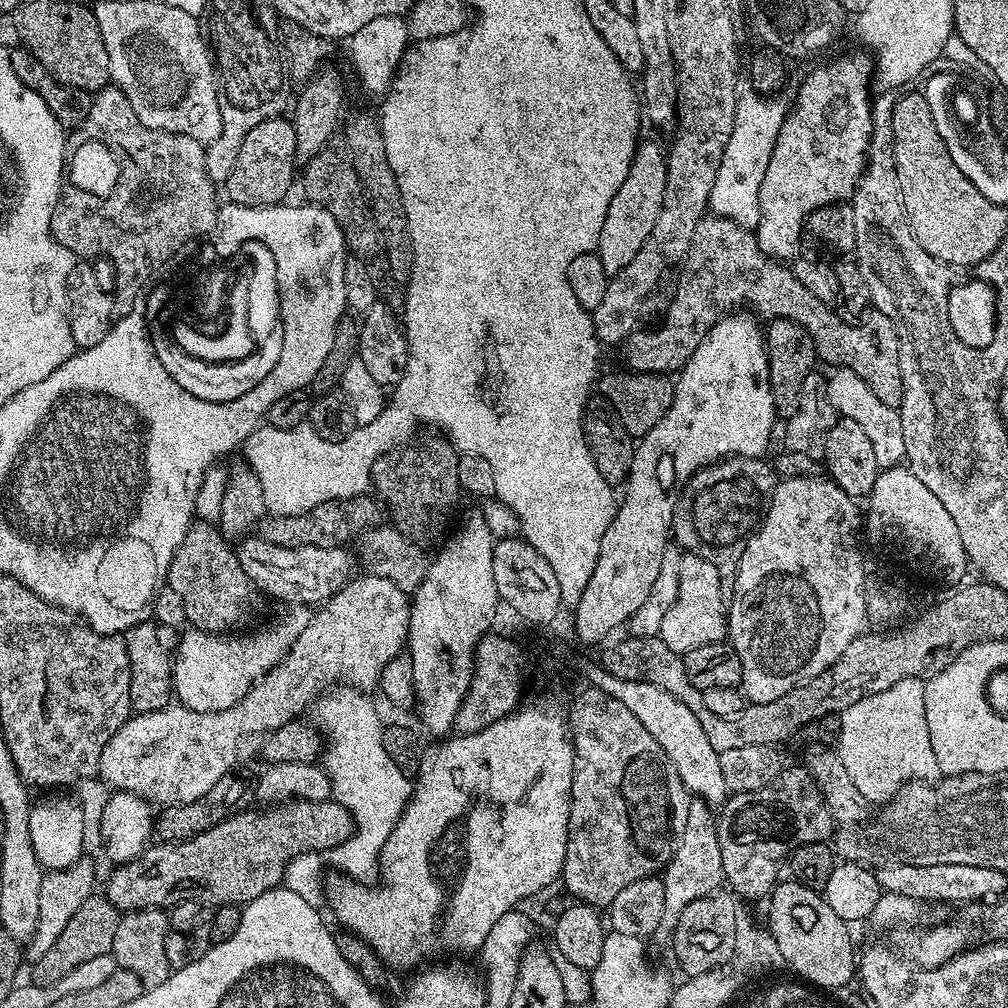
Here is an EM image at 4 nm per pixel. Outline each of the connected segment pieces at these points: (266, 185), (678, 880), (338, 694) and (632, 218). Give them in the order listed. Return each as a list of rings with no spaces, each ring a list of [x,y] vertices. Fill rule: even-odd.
[[[283,115],[258,122],[242,142],[226,181],[233,205],[242,208],[270,208],[285,199],[292,188],[292,163],[297,163],[296,139],[291,119]]]
[[[696,798],[688,805],[686,826],[672,855],[672,861],[665,866],[662,879],[666,890],[666,910],[662,914],[660,932],[671,934],[676,928],[676,920],[698,898],[711,896],[725,883],[722,870],[722,850],[718,846],[716,826],[718,820],[713,809],[704,800]]]
[[[333,687],[328,690],[333,692],[325,691],[315,701],[314,724],[324,743],[322,767],[332,783],[331,799],[350,813],[354,827],[360,831],[360,840],[352,840],[344,852],[332,852],[332,860],[364,876],[364,872],[372,868],[372,856],[376,856],[380,840],[388,836],[388,828],[392,828],[392,820],[396,820],[396,812],[400,812],[404,796],[408,796],[408,788],[404,788],[407,775],[401,765],[390,762],[390,757],[386,755],[382,746],[385,725],[380,724],[380,712],[368,697],[371,695],[355,687],[347,687]]]
[[[641,141],[637,145],[626,181],[618,188],[617,194],[606,210],[601,233],[596,243],[596,254],[602,262],[602,268],[611,278],[616,276],[627,263],[632,262],[642,243],[654,228],[655,219],[662,208],[662,197],[666,188],[667,157],[663,147],[654,142]]]

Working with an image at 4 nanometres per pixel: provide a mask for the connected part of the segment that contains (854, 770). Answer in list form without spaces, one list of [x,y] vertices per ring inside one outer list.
[[[918,676],[902,678],[902,682],[894,682],[881,692],[863,696],[857,704],[851,704],[839,713],[841,730],[835,737],[834,748],[840,753],[842,766],[846,766],[846,774],[850,774],[854,786],[873,805],[883,806],[900,793],[900,789],[909,782],[928,782],[932,775],[940,772],[938,762],[934,758],[934,746],[930,746],[930,730],[926,726],[926,694],[925,681]]]

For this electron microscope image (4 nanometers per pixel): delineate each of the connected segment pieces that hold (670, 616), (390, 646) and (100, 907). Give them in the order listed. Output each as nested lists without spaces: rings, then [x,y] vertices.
[[[685,555],[680,562],[678,598],[674,598],[674,606],[670,606],[666,618],[662,618],[660,640],[666,642],[670,650],[683,654],[698,646],[719,644],[727,634],[728,604],[722,590],[722,578],[718,578],[718,570],[714,570],[714,565],[706,562],[706,558]]]
[[[363,575],[349,579],[343,588],[315,609],[316,617],[294,636],[283,660],[271,668],[261,680],[257,680],[252,689],[244,695],[244,699],[239,700],[234,706],[221,712],[199,712],[190,710],[179,702],[173,702],[162,710],[129,716],[128,721],[118,730],[118,734],[110,738],[106,750],[102,750],[99,779],[104,779],[112,790],[132,792],[156,806],[175,806],[193,802],[209,793],[219,779],[236,770],[243,760],[250,759],[255,752],[257,755],[256,736],[267,737],[268,733],[286,726],[304,714],[300,712],[306,711],[307,708],[309,711],[314,697],[321,691],[320,684],[331,685],[331,680],[339,672],[345,672],[357,689],[375,689],[379,685],[384,667],[405,651],[410,622],[410,596],[398,586],[394,586],[390,578]]]
[[[94,894],[86,898],[86,902],[82,902],[78,909],[78,914],[70,918],[66,930],[58,934],[54,946],[50,946],[50,950],[46,950],[46,954],[42,954],[42,958],[38,958],[31,965],[31,979],[37,984],[53,984],[66,978],[70,970],[78,970],[82,962],[90,962],[90,958],[109,955],[114,946],[114,934],[117,933],[121,915],[122,913],[109,902],[107,895]]]

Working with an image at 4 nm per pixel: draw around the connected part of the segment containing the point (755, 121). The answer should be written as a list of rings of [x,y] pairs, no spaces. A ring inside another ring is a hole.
[[[751,86],[745,87],[737,95],[734,130],[724,151],[722,166],[718,166],[714,190],[710,190],[709,209],[715,215],[730,218],[730,222],[738,222],[738,226],[743,228],[754,230],[758,226],[758,190],[762,186],[768,159],[774,150],[774,142],[778,138],[785,116],[788,115],[789,105],[776,99],[780,98],[775,95],[762,96]]]

